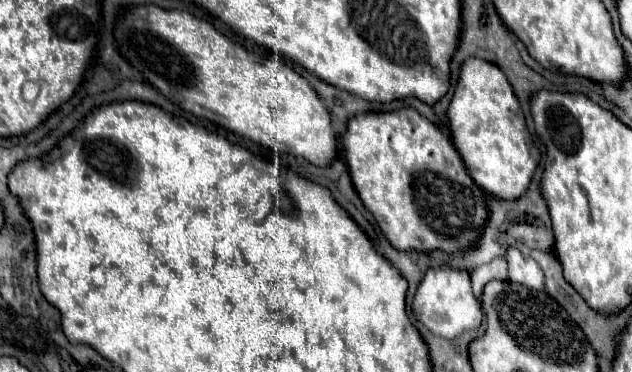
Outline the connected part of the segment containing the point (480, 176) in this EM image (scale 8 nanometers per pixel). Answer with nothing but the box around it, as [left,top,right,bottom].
[448,58,540,200]

